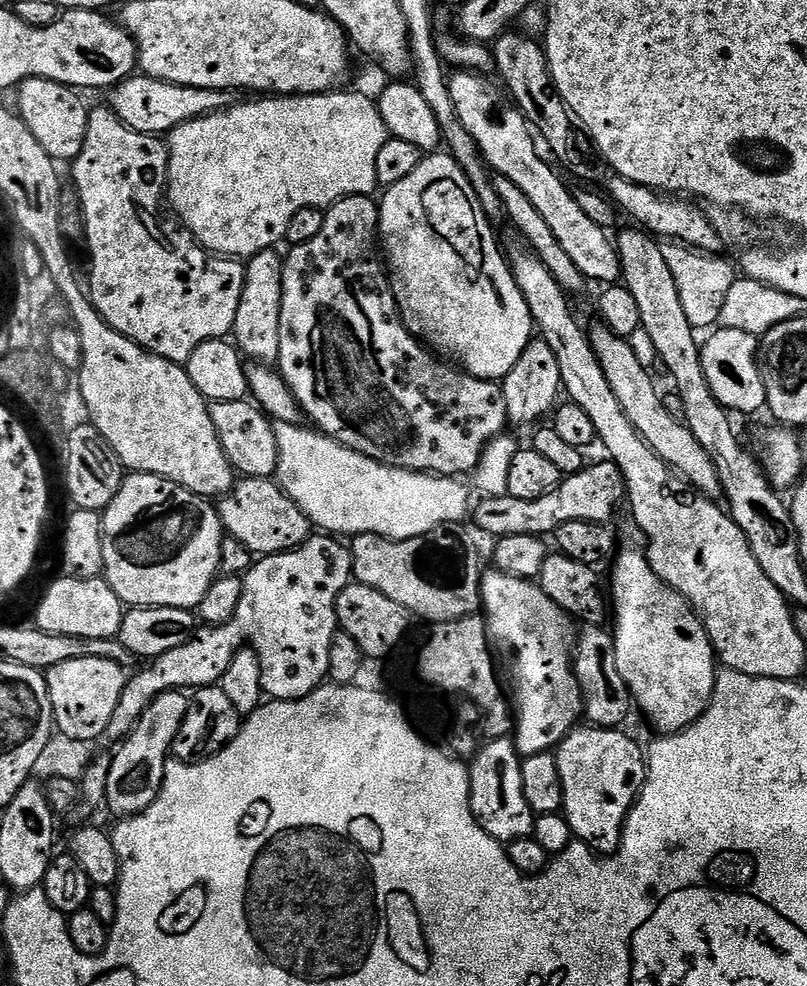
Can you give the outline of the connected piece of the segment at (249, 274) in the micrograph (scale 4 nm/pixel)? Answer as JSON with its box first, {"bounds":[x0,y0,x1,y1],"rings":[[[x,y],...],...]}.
{"bounds":[231,248,284,362],"rings":[[[267,248],[265,252],[251,257],[244,269],[242,302],[238,302],[238,314],[234,318],[231,335],[241,357],[252,362],[276,362],[280,359],[284,256],[278,253],[276,248]]]}

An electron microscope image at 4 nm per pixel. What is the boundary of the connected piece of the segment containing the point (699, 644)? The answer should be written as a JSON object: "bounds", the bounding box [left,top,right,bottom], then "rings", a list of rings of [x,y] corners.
{"bounds":[610,536,718,733],"rings":[[[632,536],[626,537],[625,540],[623,537],[611,565],[613,568],[610,600],[614,605],[614,616],[616,612],[614,639],[618,670],[626,682],[635,707],[644,711],[645,718],[657,728],[657,733],[683,732],[703,716],[708,703],[712,701],[712,692],[716,689],[718,675],[718,657],[712,650],[708,632],[699,615],[684,597],[663,584],[658,574],[654,574],[648,561],[648,553],[642,547],[641,541],[637,540]]]}

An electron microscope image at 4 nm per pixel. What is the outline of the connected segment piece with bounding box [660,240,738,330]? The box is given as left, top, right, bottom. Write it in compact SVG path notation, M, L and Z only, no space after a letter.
M664 240L660 243L662 258L669 263L670 272L677 283L678 296L681 299L682 310L686 320L692 328L703 330L715 327L720 320L722 307L726 304L726 297L730 294L730 287L738 278L735 267L722 259L689 248L679 241Z

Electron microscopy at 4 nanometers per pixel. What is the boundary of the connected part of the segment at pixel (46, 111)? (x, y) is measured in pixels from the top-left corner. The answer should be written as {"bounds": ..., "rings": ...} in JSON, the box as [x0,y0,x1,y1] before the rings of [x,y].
{"bounds":[19,78,90,162],"rings":[[[42,78],[25,80],[19,85],[19,92],[20,117],[24,119],[26,126],[30,126],[30,134],[34,134],[34,138],[42,142],[42,150],[46,150],[46,154],[50,154],[57,162],[75,161],[84,145],[90,111],[89,105],[86,106],[80,101],[81,93],[77,89],[69,88],[66,84]]]}

